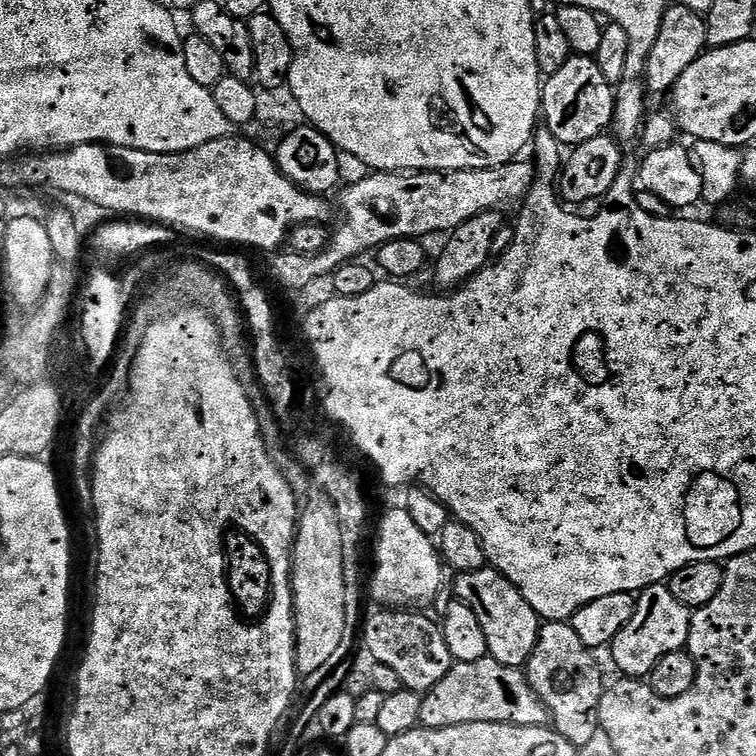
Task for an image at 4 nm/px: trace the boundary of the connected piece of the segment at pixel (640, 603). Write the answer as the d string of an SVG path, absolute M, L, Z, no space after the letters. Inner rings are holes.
M667 583L655 584L644 589L636 596L634 618L618 630L618 634L610 645L612 660L616 663L617 673L628 678L651 677L654 666L666 658L666 654L681 651L687 645L692 612L674 594L670 594Z

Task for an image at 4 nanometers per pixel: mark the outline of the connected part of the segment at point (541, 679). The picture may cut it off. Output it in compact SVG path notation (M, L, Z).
M550 620L541 623L536 645L526 665L526 675L530 686L537 698L546 706L551 727L578 750L584 750L584 747L600 732L600 703L606 687L606 679L604 680L603 674L600 673L599 662L592 656L595 656L593 649L585 646L582 638L574 634L571 623Z

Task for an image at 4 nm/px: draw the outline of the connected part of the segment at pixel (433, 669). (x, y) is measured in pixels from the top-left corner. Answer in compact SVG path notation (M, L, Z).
M420 610L380 611L384 612L370 613L368 621L364 624L364 644L368 647L369 654L373 656L371 659L382 666L390 666L390 670L395 670L398 678L402 678L404 687L410 689L411 692L423 694L434 686L438 686L438 682L446 678L446 674L454 663L450 650L446 650L446 638L440 632L440 624L432 621L428 616L423 616L420 613L423 611Z

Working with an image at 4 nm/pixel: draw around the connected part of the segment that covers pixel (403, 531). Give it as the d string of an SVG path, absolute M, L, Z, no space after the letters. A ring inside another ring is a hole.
M403 507L384 516L380 537L376 540L376 573L372 576L372 592L384 606L424 606L440 592L442 561L433 537L422 534L414 526L414 518Z

